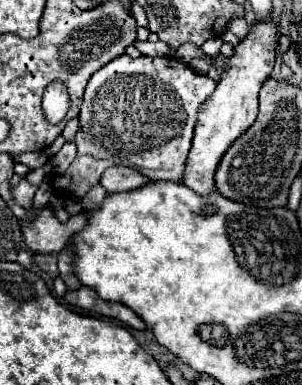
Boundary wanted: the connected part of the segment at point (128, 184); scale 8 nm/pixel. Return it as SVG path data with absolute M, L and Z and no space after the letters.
M111 166L109 170L105 170L105 174L101 174L99 184L107 190L107 192L129 192L135 188L145 186L145 182L149 182L143 174L139 174L133 168L127 166Z

